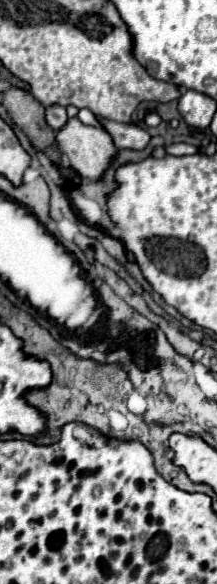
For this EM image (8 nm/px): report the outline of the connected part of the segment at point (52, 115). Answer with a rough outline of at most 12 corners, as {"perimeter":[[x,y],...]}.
{"perimeter":[[60,105],[46,109],[46,121],[54,131],[68,121]]}

